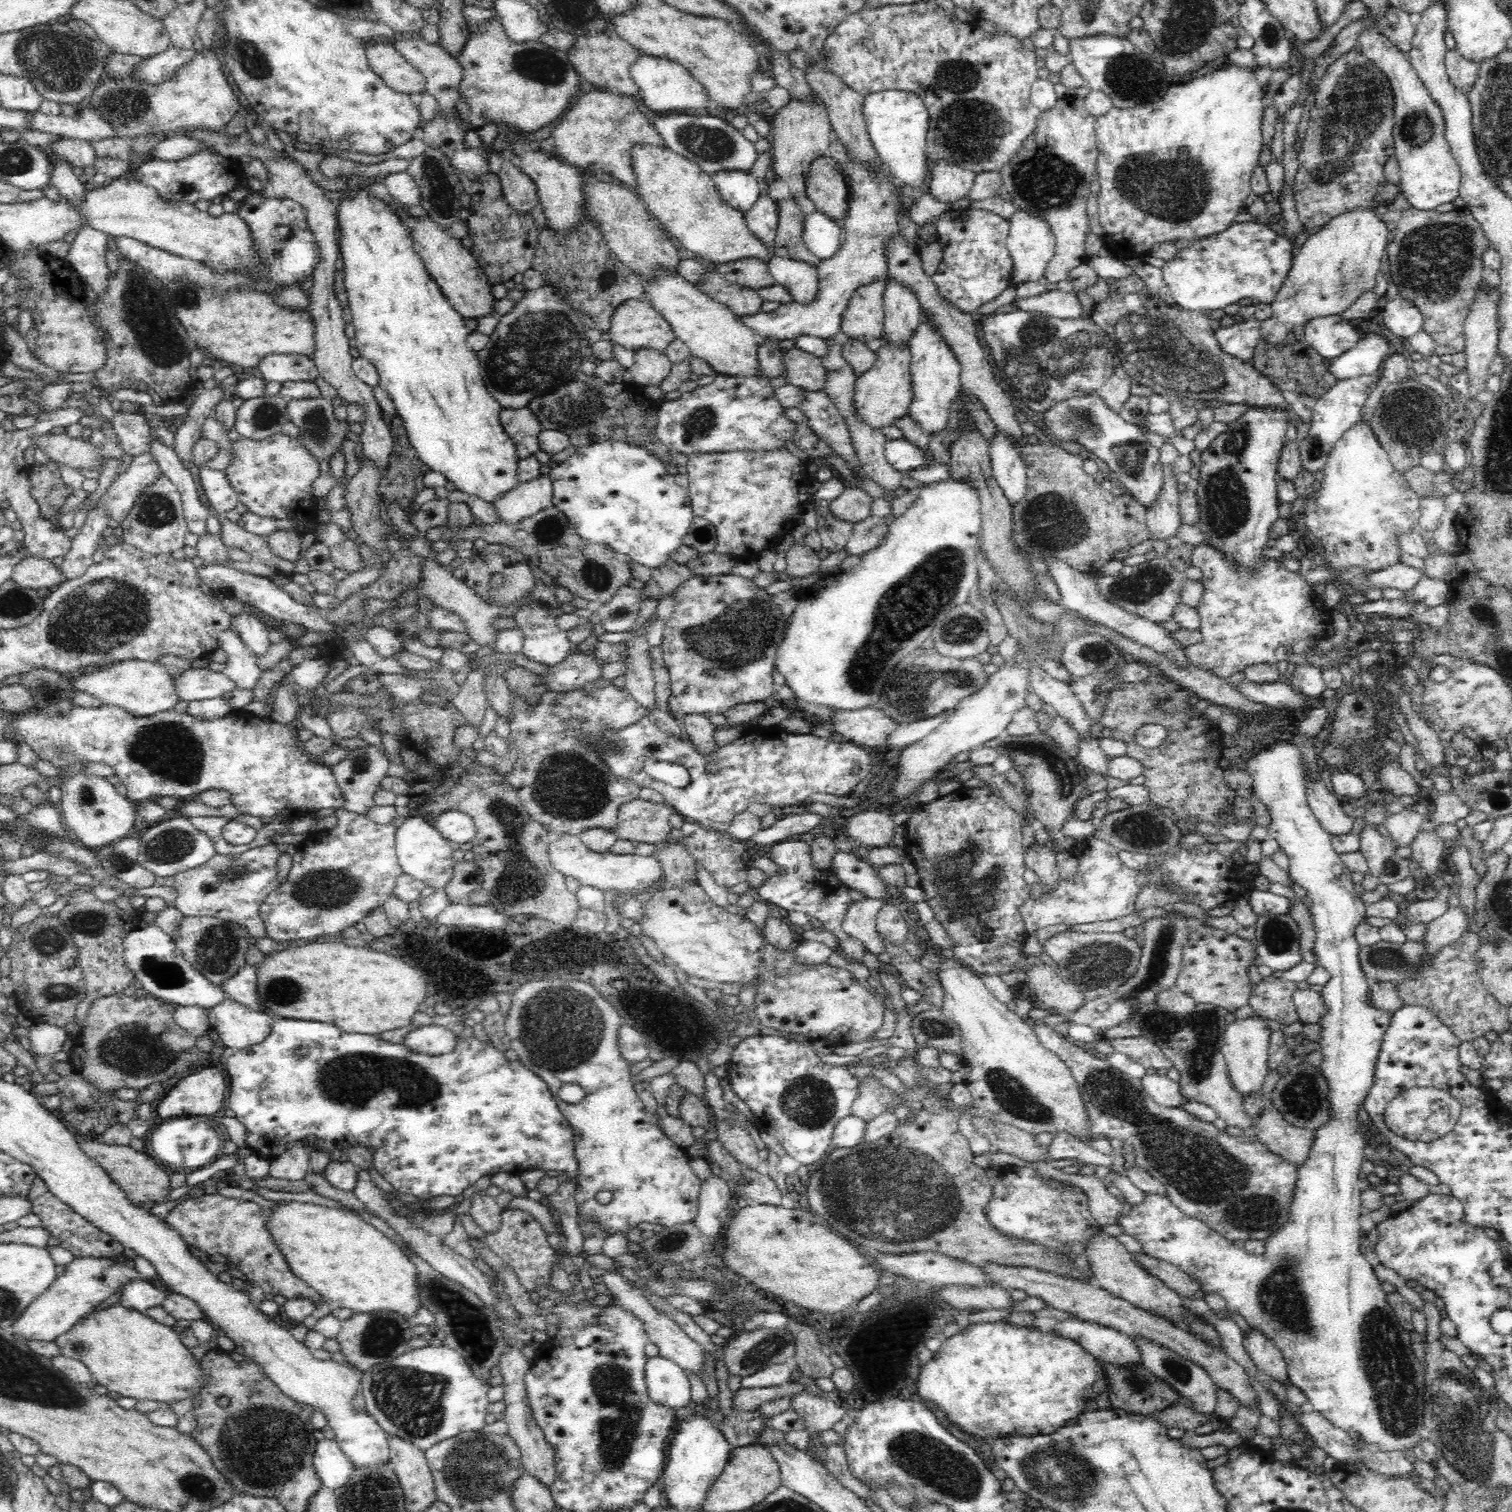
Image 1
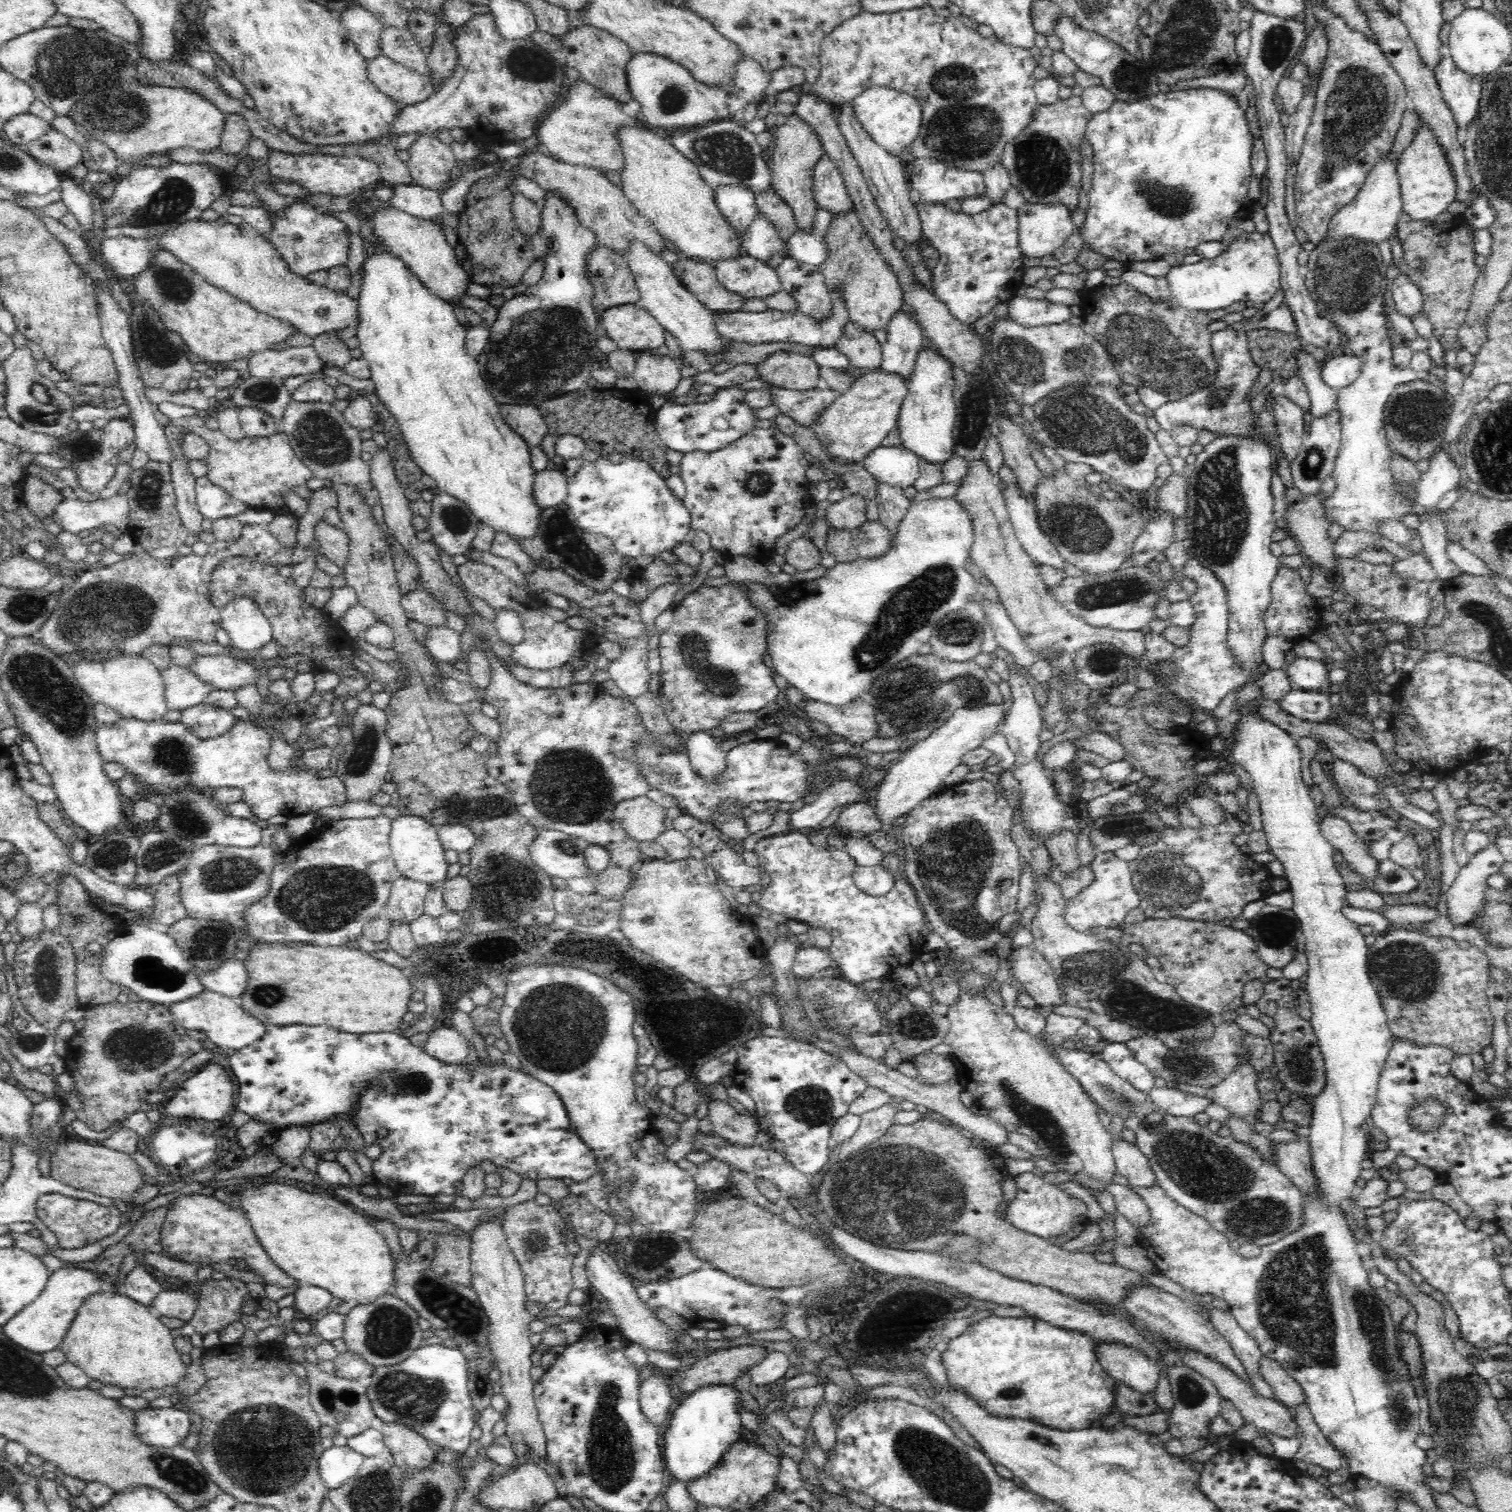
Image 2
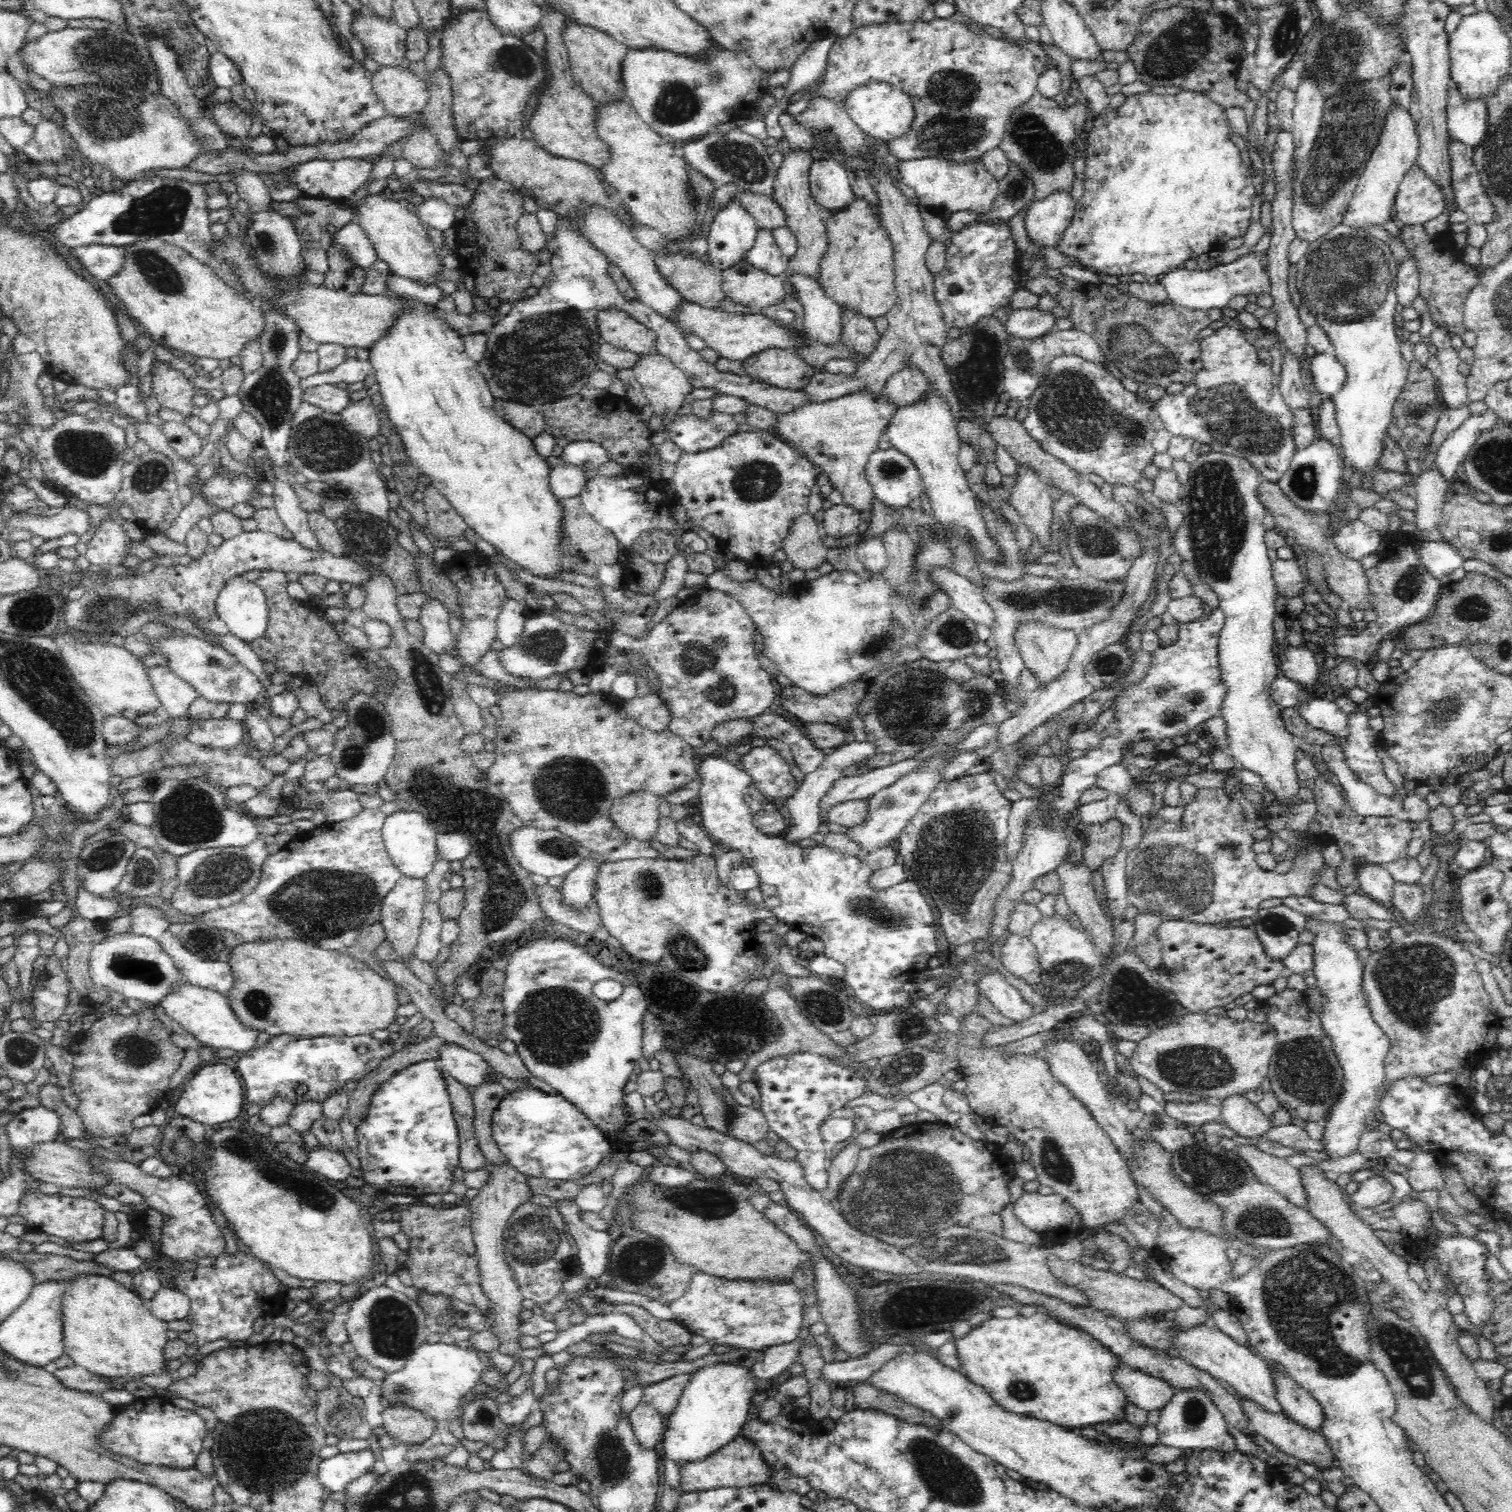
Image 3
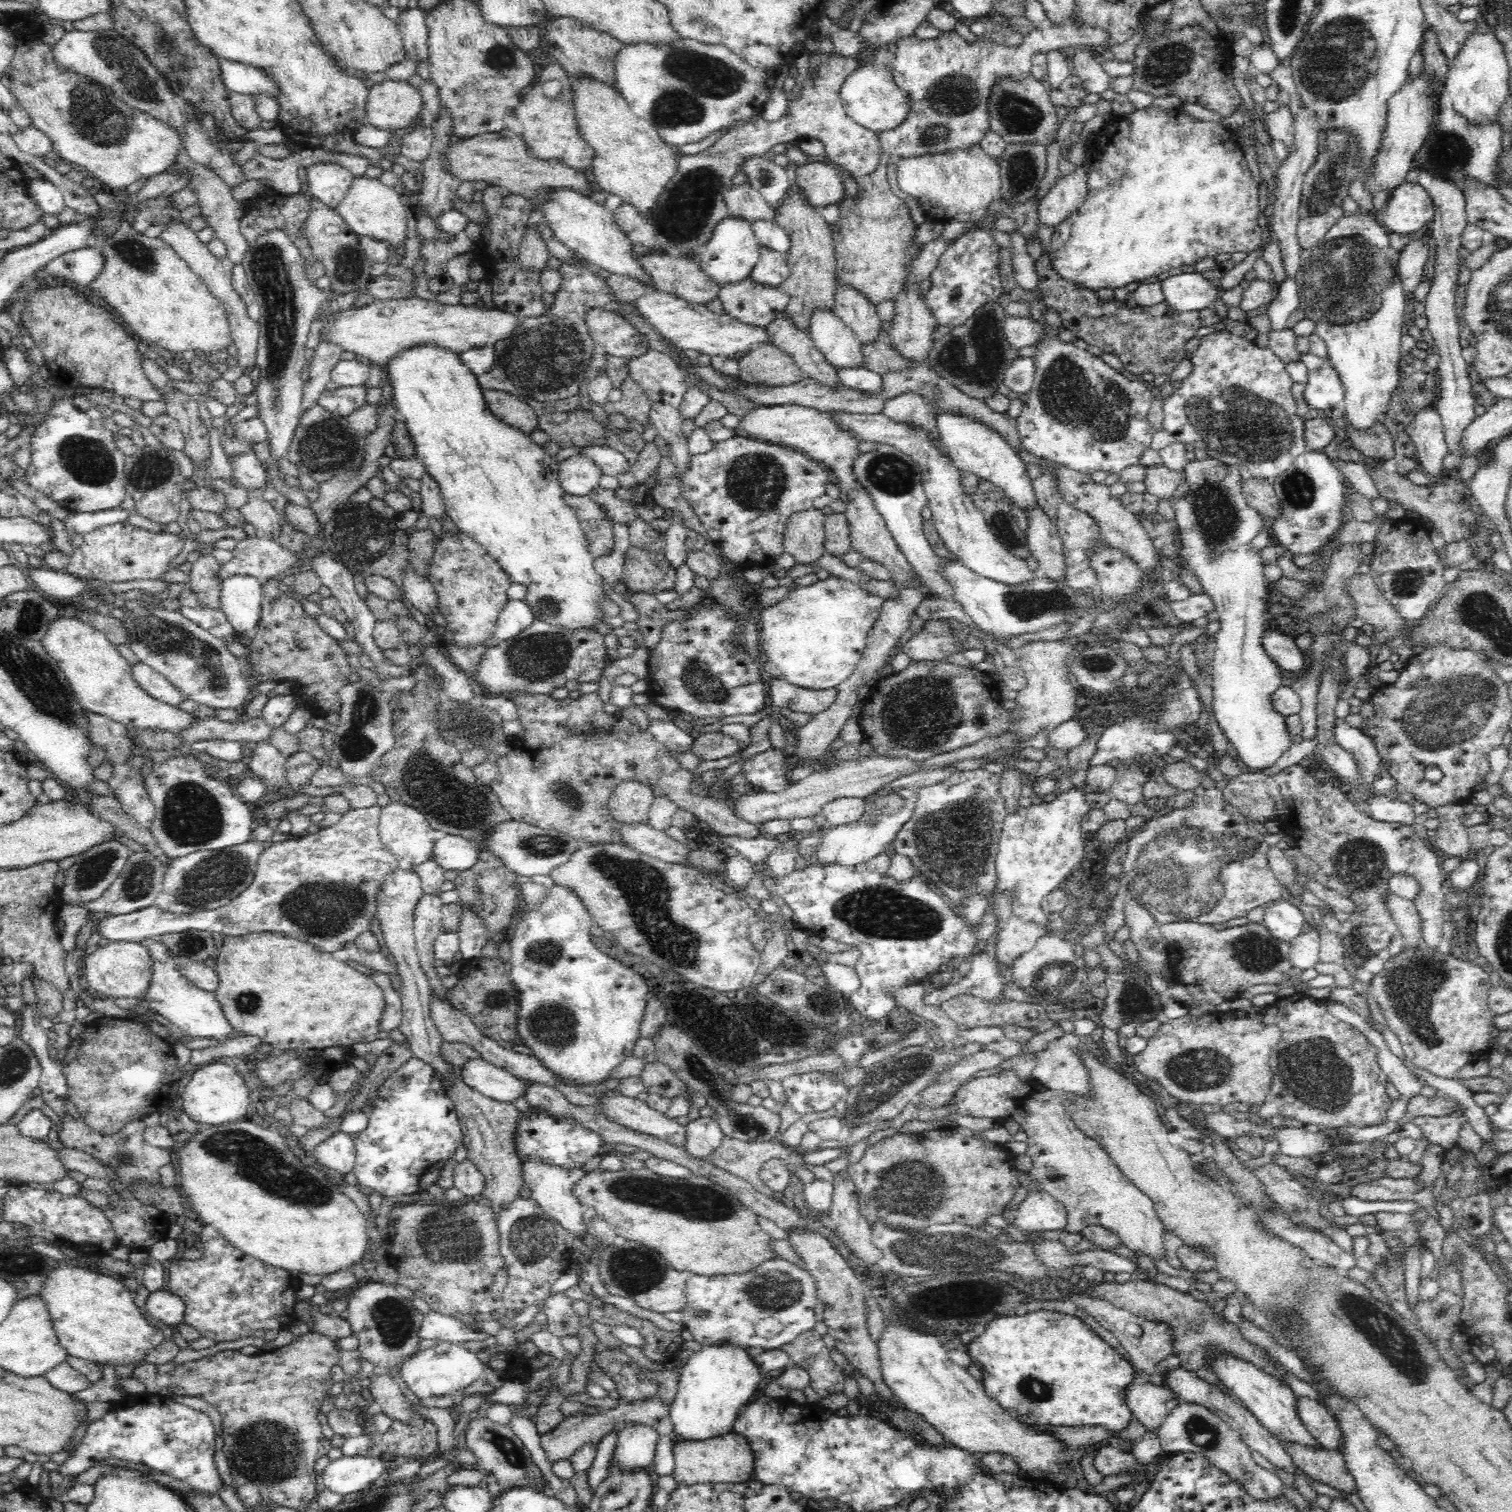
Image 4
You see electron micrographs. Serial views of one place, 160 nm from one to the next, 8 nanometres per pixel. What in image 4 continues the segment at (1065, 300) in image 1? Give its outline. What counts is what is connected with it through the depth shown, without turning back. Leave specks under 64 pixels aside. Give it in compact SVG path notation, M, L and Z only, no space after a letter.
M1007 315L1003 322L1003 334L1010 348L1020 349L1024 346L1032 346L1038 342L1042 332L1038 321L1030 320L1030 317L1013 317Z

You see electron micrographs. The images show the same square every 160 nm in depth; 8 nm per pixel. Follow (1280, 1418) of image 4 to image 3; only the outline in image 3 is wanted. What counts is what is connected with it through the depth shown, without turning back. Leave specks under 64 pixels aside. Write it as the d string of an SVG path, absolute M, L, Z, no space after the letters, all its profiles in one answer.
M1206 1323L1190 1328L1190 1330L1184 1330L1184 1332L1178 1332L1172 1343L1180 1351L1179 1358L1188 1362L1192 1367L1210 1374L1214 1379L1218 1379L1244 1401L1254 1403L1260 1409L1268 1410L1273 1414L1284 1414L1281 1404L1278 1403L1277 1382L1275 1382L1273 1372L1270 1371L1267 1362L1253 1354L1248 1347L1234 1342L1220 1330L1208 1328Z

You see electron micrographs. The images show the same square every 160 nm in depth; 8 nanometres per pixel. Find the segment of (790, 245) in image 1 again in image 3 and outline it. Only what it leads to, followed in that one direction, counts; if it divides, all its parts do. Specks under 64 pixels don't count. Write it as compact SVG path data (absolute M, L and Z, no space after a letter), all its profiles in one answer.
M742 190L736 192L733 198L738 199L738 203L742 203L744 210L754 217L760 229L786 227L786 213L778 203L774 202L772 196Z

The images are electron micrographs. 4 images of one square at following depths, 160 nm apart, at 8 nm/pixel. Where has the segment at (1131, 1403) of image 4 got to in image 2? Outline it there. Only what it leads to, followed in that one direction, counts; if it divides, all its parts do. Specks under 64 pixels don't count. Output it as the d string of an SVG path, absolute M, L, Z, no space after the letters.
M1095 1340L1098 1344L1097 1355L1101 1362L1101 1366L1105 1369L1107 1374L1114 1378L1115 1381L1120 1381L1123 1385L1128 1385L1140 1395L1154 1395L1154 1390L1160 1378L1160 1372L1164 1364L1162 1360L1155 1360L1149 1358L1136 1348L1119 1344L1118 1342L1101 1342Z

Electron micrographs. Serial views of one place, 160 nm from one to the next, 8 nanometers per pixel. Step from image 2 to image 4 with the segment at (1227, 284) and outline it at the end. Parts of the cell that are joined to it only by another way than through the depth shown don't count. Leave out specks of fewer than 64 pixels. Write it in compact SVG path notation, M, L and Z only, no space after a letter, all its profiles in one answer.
M1174 271L1170 276L1161 280L1161 287L1165 301L1175 311L1188 312L1200 311L1205 307L1212 307L1212 303L1218 298L1218 286L1213 280L1206 279L1202 273Z

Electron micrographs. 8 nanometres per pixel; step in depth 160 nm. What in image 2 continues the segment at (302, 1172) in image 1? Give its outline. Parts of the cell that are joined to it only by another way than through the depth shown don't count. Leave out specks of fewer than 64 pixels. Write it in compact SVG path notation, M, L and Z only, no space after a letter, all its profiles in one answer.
M304 1124L302 1126L288 1126L284 1130L280 1130L278 1142L270 1145L269 1149L274 1156L278 1158L284 1164L296 1164L304 1150L308 1149L311 1140L311 1126Z

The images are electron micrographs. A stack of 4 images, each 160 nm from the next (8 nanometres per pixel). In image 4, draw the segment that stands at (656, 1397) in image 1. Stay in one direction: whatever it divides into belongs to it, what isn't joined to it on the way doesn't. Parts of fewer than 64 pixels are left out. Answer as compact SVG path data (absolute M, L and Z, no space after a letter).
M627 1423L619 1432L612 1454L612 1465L618 1471L640 1473L654 1463L658 1433L654 1427L642 1423Z

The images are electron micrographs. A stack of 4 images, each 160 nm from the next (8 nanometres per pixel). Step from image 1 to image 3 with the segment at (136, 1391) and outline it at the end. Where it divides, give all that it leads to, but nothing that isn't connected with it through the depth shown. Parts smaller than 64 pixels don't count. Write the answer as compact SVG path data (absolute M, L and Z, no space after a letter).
M78 1274L67 1280L59 1312L63 1324L64 1353L74 1362L89 1372L102 1378L127 1378L158 1375L166 1371L163 1350L169 1342L167 1323L156 1318L146 1301L132 1289L114 1281L107 1274Z

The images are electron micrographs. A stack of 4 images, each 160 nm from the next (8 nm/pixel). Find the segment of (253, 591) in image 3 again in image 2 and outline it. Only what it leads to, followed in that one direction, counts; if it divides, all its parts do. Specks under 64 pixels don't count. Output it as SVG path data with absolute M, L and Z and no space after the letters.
M236 594L230 602L226 602L220 608L220 616L222 617L222 628L229 634L233 646L240 650L258 651L273 638L271 622L263 615L251 596Z

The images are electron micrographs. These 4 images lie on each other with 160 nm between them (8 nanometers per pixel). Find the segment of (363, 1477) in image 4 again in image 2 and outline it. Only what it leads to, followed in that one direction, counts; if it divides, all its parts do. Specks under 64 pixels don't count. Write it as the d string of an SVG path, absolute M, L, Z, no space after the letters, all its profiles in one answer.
M347 1444L321 1449L319 1474L327 1489L338 1489L358 1474L364 1457L354 1452Z

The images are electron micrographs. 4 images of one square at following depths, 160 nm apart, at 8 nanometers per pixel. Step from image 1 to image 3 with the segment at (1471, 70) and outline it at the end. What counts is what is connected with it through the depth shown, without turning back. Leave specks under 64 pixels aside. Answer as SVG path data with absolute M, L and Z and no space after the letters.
M1450 80L1446 114L1451 142L1459 142L1470 150L1484 144L1489 128L1486 100L1463 100L1457 92L1457 86Z

